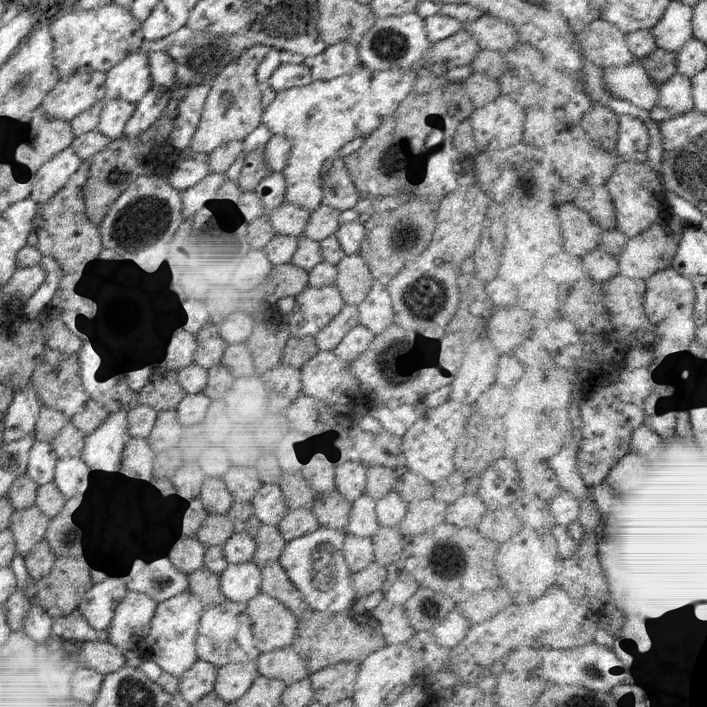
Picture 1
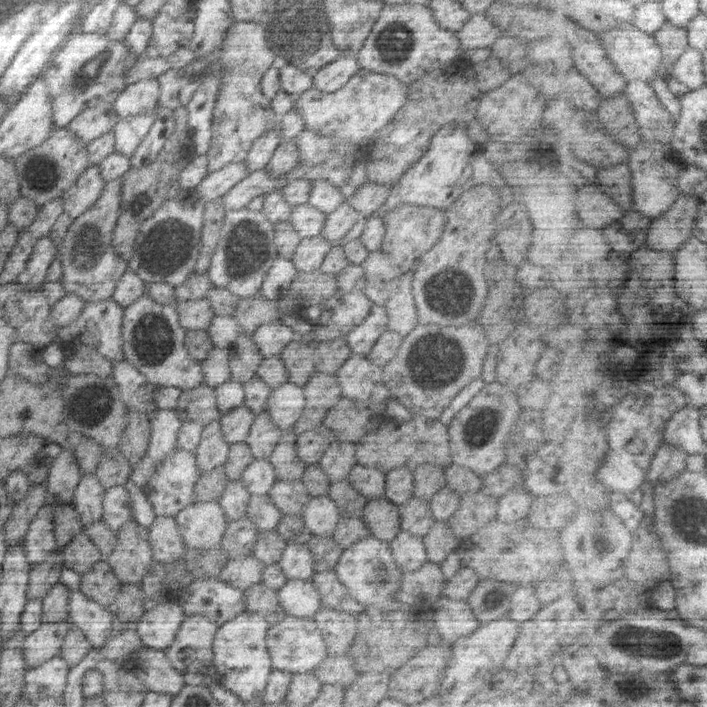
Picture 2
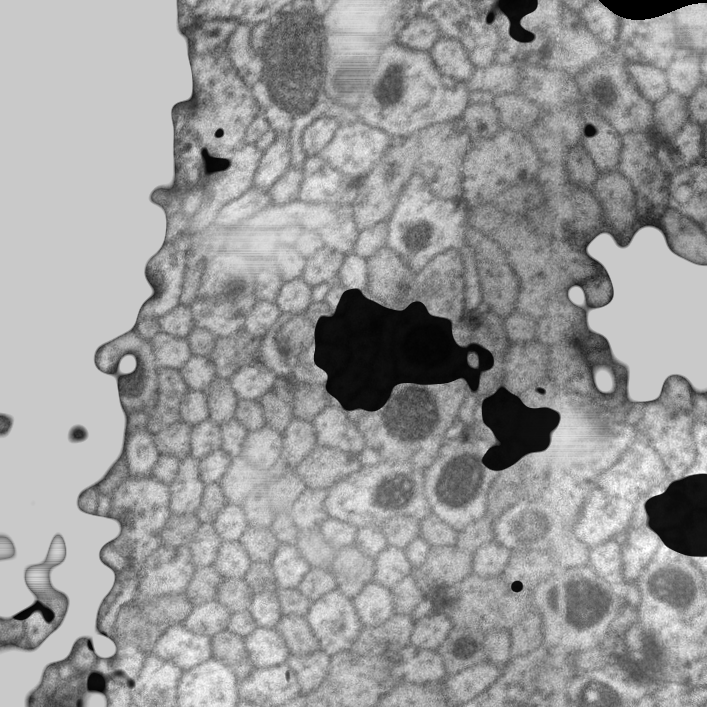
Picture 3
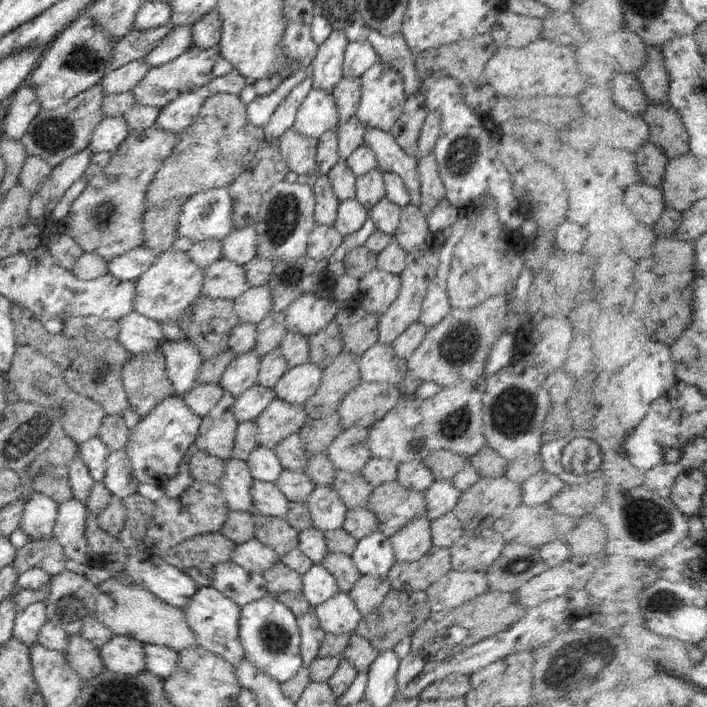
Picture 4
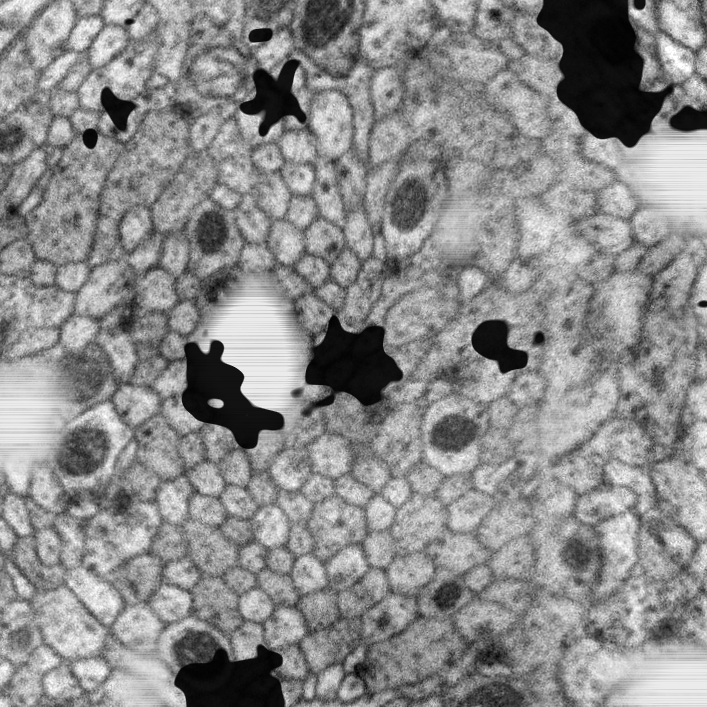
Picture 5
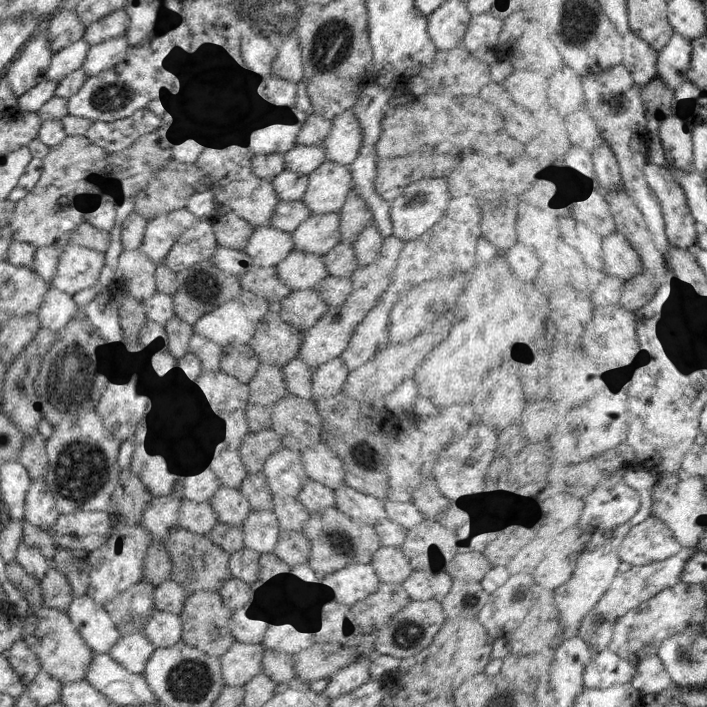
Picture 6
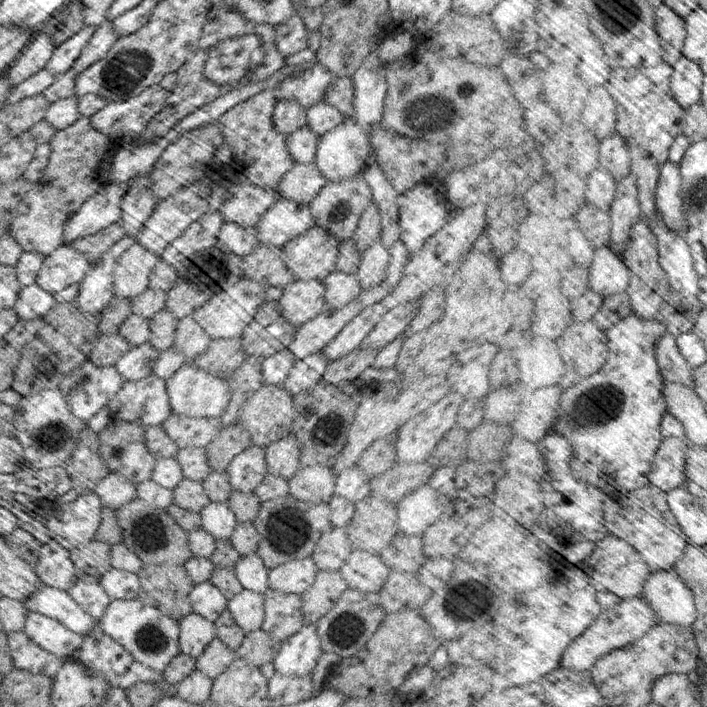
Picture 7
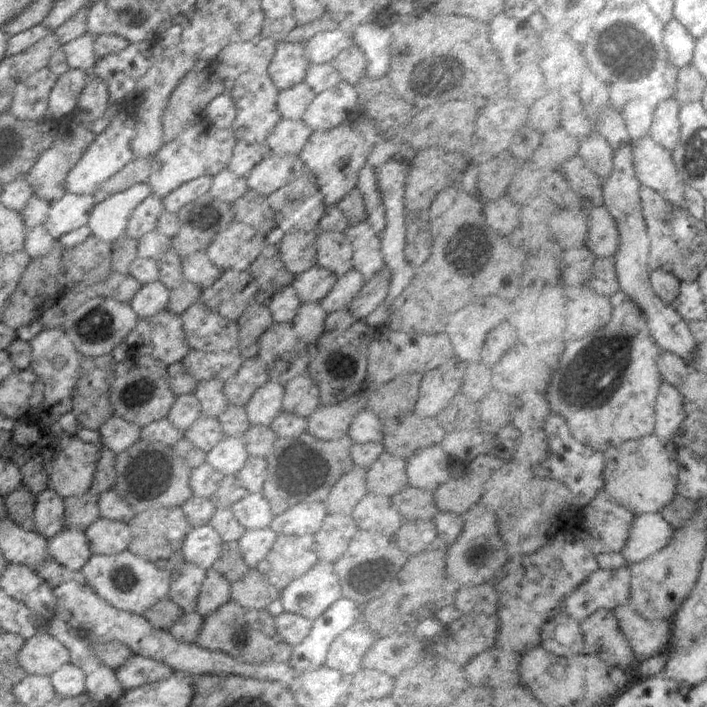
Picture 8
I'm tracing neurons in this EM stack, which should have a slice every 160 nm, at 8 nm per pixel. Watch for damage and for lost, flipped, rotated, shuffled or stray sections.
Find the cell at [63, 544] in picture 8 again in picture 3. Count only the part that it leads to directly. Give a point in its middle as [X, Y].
[155, 692]

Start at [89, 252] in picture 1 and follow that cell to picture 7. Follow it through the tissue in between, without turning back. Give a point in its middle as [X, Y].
[72, 178]

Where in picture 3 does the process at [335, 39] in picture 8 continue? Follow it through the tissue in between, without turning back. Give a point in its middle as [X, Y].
[256, 200]

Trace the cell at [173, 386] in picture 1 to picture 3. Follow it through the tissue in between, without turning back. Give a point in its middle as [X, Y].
[176, 441]

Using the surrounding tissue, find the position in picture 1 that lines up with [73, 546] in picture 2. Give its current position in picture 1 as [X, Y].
[15, 510]

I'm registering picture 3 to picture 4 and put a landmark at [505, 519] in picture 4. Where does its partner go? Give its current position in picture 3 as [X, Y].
[456, 590]

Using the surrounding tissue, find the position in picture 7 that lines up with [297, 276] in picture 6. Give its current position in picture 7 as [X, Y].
[306, 263]

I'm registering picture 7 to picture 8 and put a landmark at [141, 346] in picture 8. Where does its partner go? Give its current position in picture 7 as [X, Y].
[121, 406]

